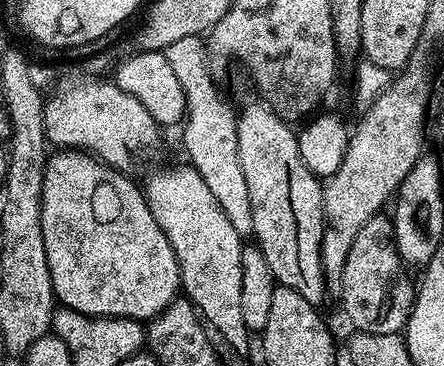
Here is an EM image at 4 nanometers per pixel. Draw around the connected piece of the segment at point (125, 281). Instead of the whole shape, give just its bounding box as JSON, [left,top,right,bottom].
[40,150,181,320]

